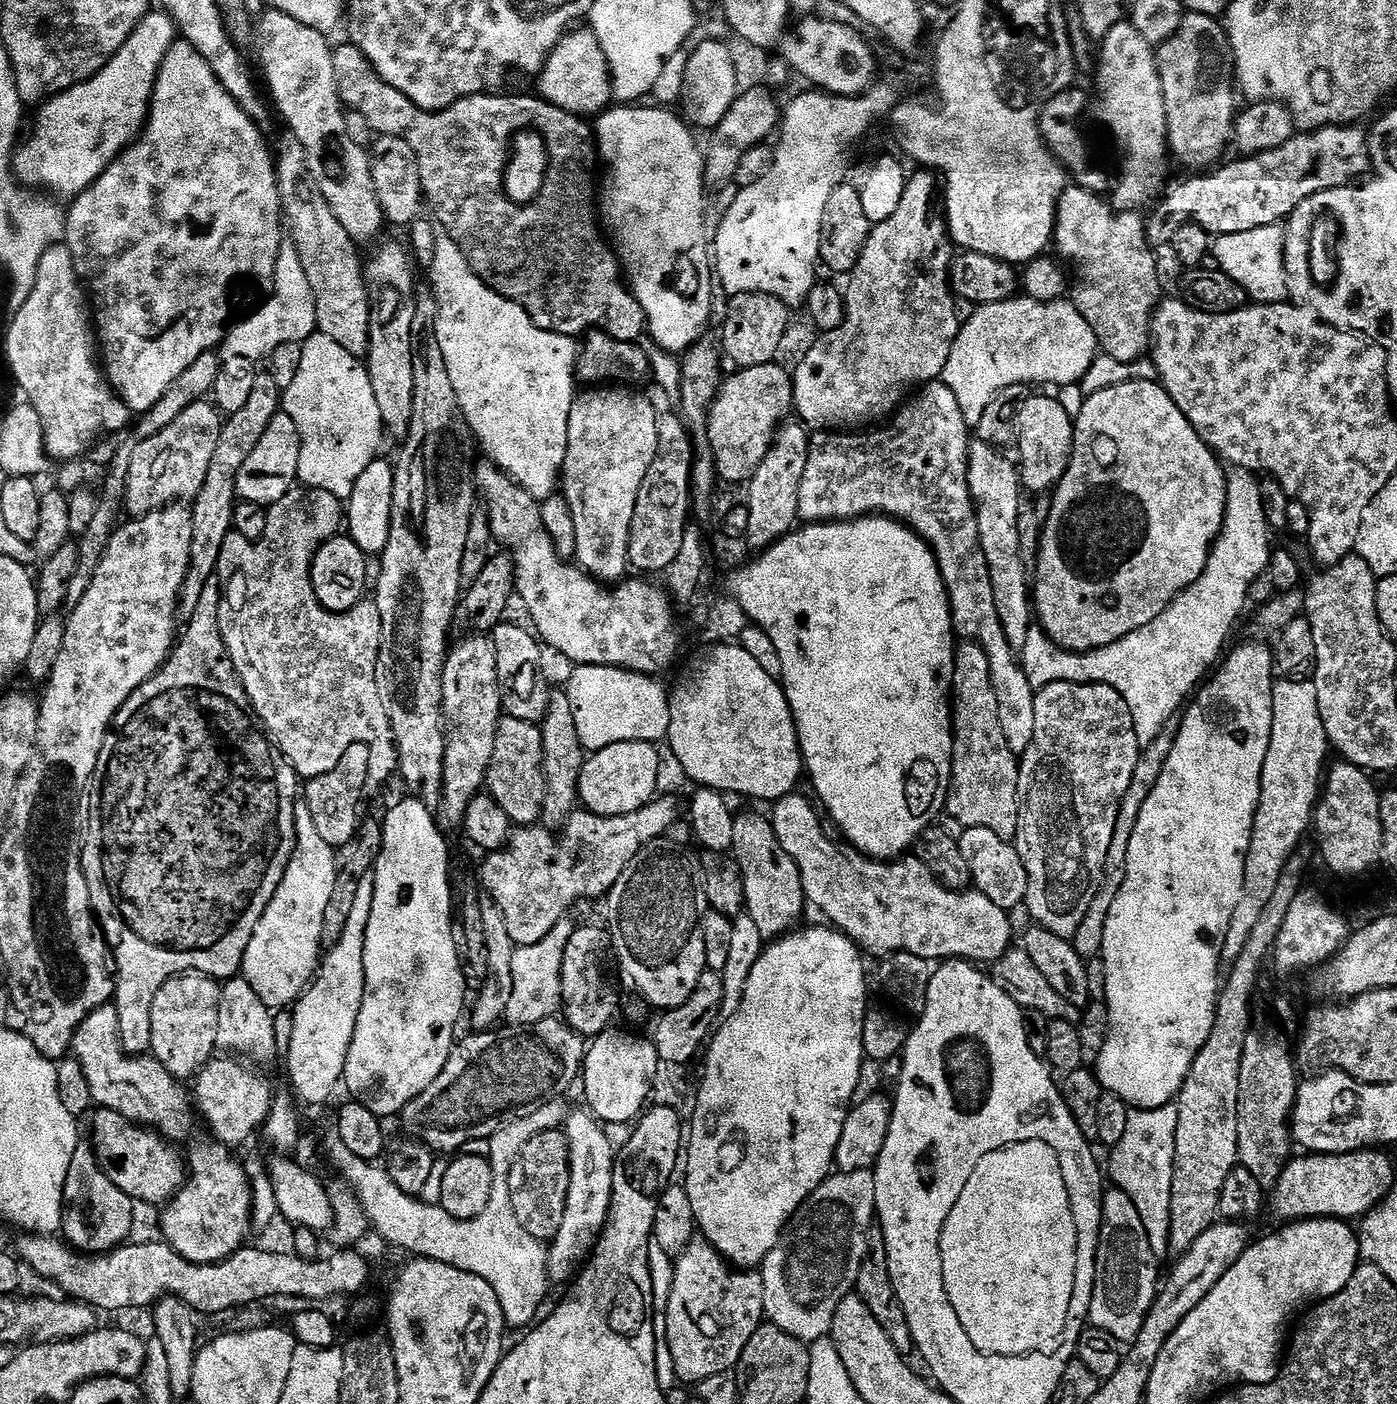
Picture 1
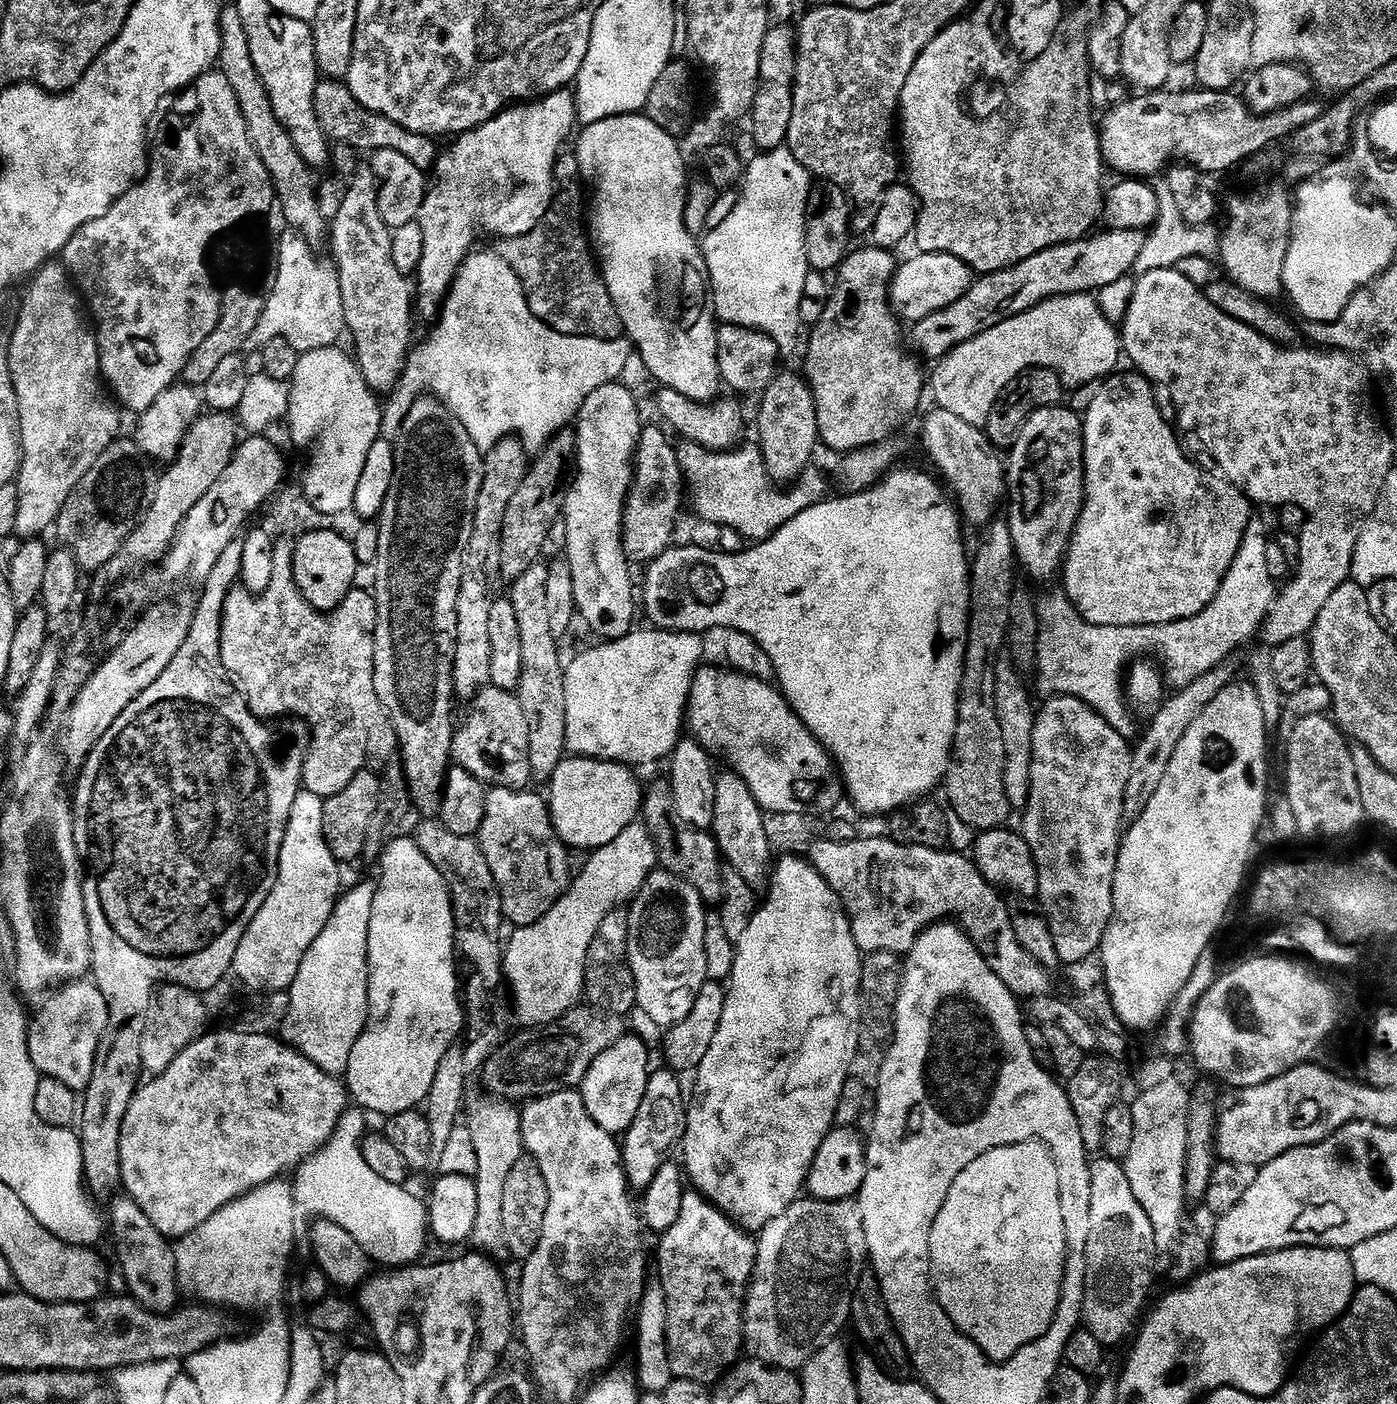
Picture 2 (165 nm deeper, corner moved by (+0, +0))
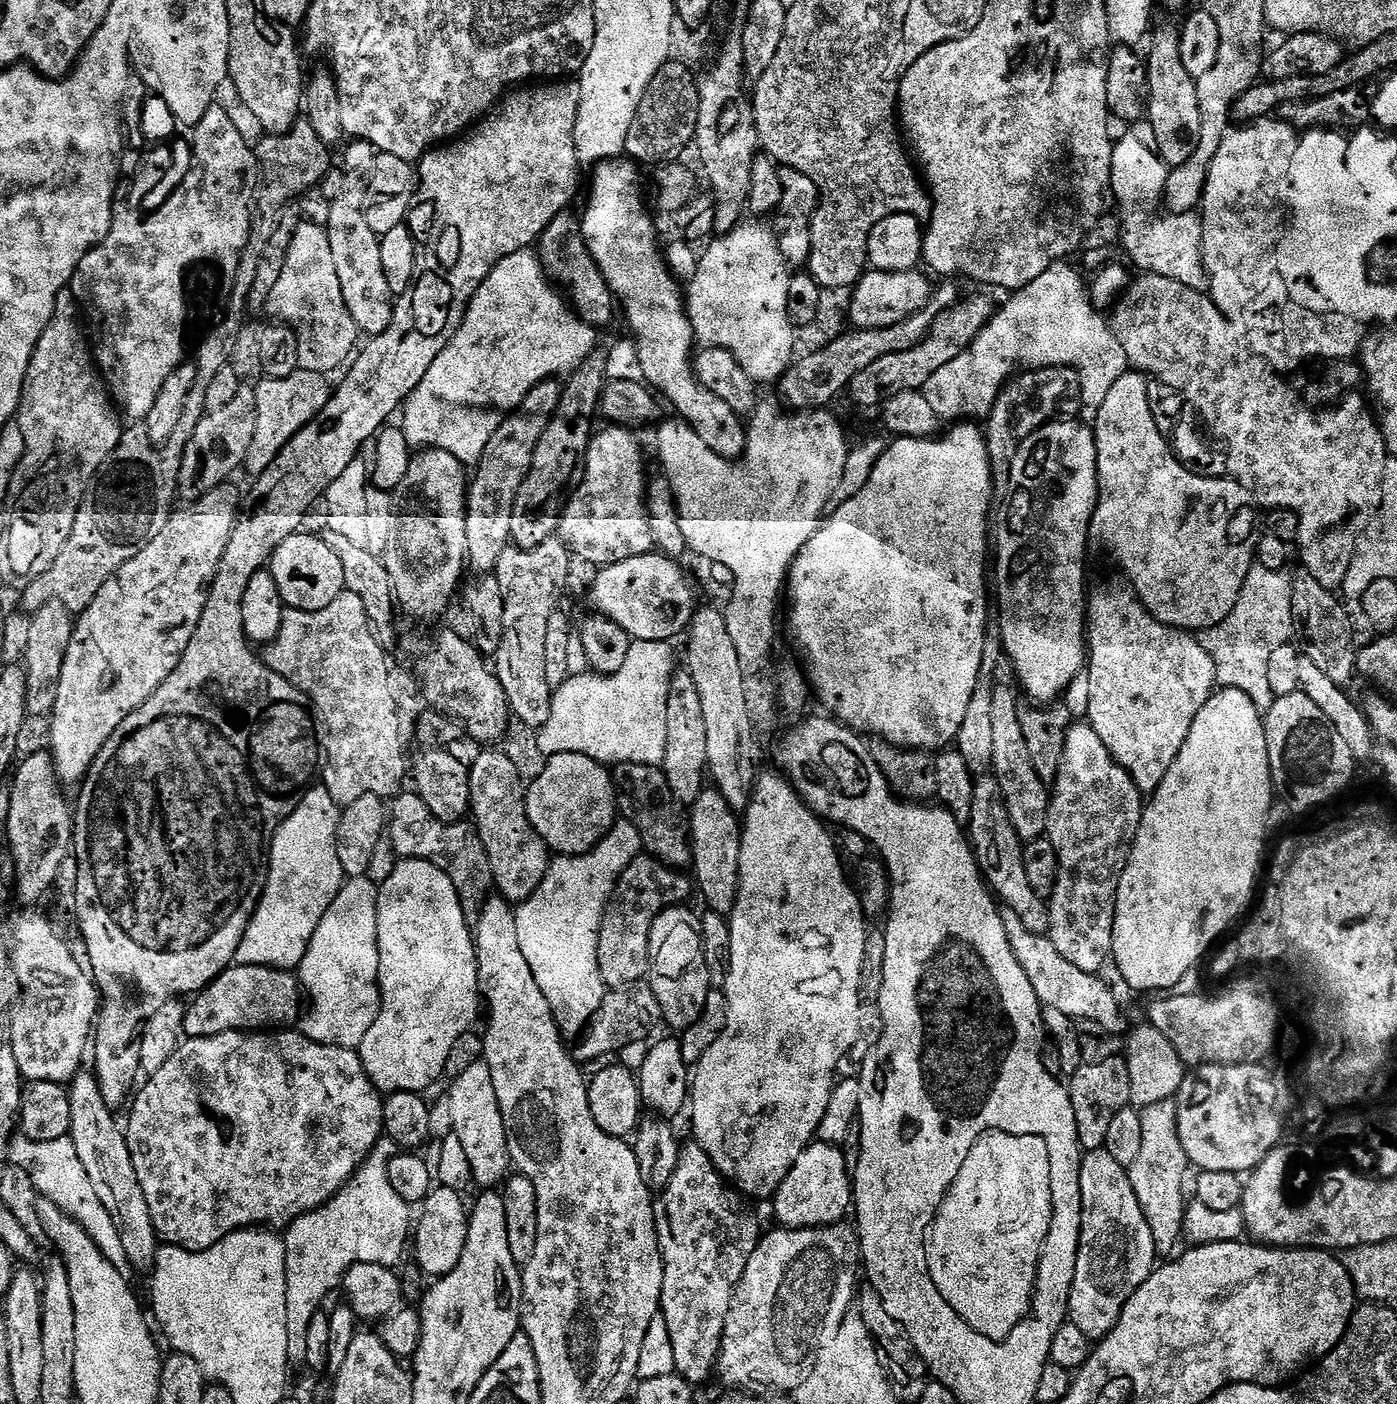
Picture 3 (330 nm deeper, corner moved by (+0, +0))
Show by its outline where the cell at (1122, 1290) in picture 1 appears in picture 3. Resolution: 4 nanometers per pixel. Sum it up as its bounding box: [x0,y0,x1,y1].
[1068,1150,1158,1342]

